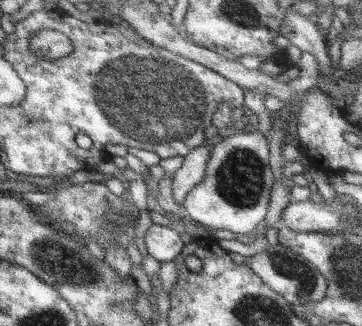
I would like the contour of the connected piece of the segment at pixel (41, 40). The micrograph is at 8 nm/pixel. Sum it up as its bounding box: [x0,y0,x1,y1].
[32,29,74,59]

